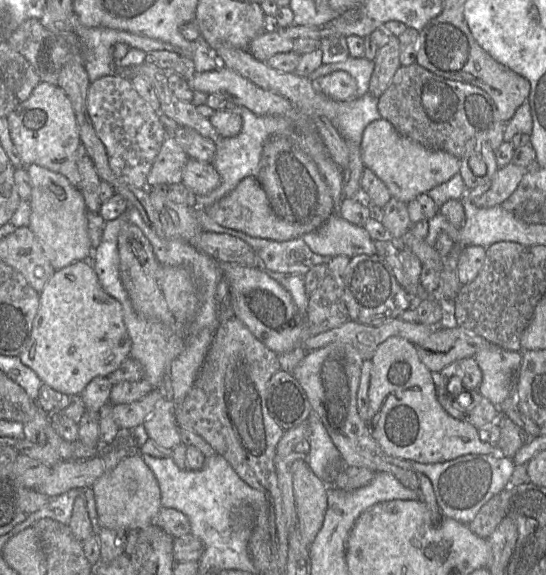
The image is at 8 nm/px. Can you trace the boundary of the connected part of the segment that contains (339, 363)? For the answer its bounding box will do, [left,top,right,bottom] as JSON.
[292,343,444,523]

